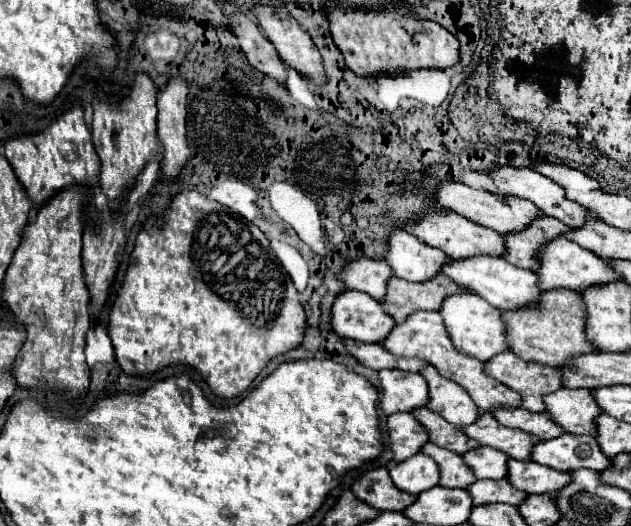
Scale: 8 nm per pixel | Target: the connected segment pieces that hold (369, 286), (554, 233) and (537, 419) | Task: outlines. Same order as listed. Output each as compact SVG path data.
M361 255L359 259L347 261L337 277L339 277L339 281L343 281L347 285L347 289L363 291L363 293L371 295L373 299L381 301L385 297L387 279L391 275L393 273L385 261Z
M535 217L521 233L505 233L505 253L501 255L505 261L509 261L515 267L523 269L537 269L537 249L547 243L549 239L559 237L559 233L565 233L569 227L563 221L557 221L555 217Z
M517 407L517 409L493 409L491 415L501 425L521 429L525 433L531 433L537 439L551 439L563 433L559 425L555 425L549 417L545 417L545 413L531 413Z

